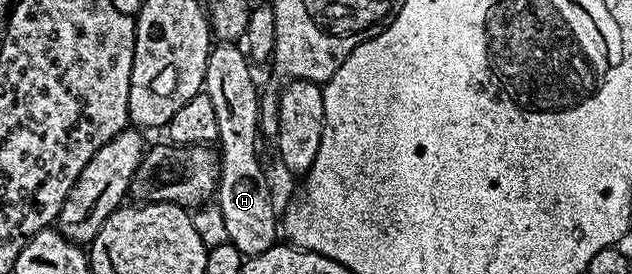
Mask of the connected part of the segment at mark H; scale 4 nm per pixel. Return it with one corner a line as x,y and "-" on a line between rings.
220,42
213,45
206,60
206,76
203,93
210,96
218,119
218,163
220,180
214,195
226,223
228,241
242,252
245,258
253,258
266,252
278,242
278,206
272,203
272,190
268,178
260,167
256,155
256,138
260,132
261,91
251,78
253,63
239,45

